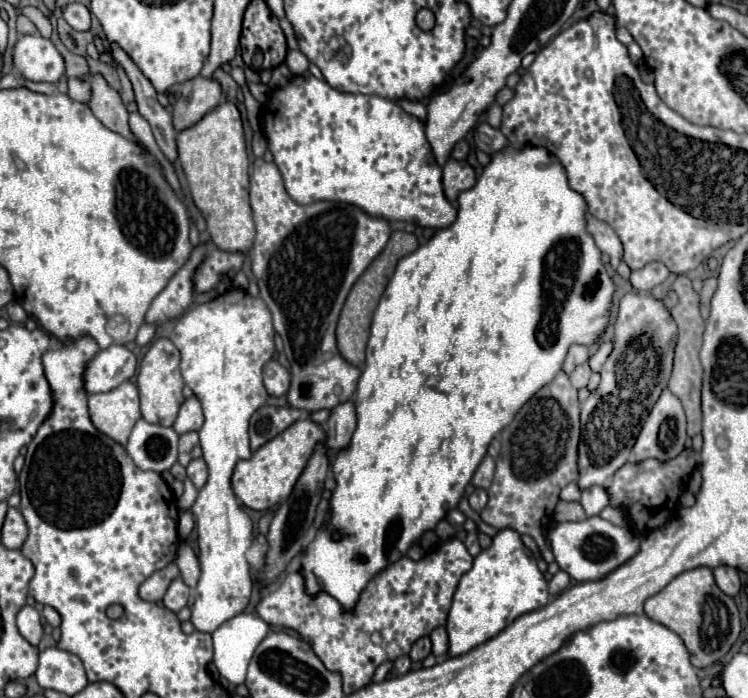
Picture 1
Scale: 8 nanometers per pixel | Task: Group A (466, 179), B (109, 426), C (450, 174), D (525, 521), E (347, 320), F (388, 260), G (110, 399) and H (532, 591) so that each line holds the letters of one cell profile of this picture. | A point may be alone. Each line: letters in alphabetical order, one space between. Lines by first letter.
A C
B G
D
E F
H

